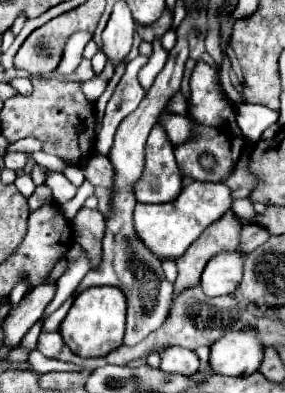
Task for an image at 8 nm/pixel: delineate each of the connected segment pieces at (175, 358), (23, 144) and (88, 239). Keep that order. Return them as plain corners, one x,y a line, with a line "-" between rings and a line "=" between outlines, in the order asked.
168,345
162,351
162,363
160,367
166,373
184,373
192,375
196,369
200,369
200,359
192,349
184,349
180,345
=
20,139
20,141
12,143
12,145
8,145
6,153
10,153
10,151
24,151
24,153
30,153
30,151
40,151
40,143
38,143
36,139
=
82,207
74,221
74,237
76,243
82,245
82,249
86,249
88,253
92,253
92,267
96,267
100,263
100,245
102,245
102,237
106,233
106,219
98,209
88,209

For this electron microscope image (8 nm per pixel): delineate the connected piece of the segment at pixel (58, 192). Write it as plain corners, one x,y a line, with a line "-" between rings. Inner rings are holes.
48,171
46,173
46,185
52,189
54,201
70,201
76,195
76,187
58,171

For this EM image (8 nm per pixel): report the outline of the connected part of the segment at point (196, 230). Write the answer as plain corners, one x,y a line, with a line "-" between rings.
190,183
182,189
182,193
168,203
138,203
134,209
134,227
138,237
148,243
148,249
156,253
160,259
176,259
184,255
184,251
200,237
200,233
220,219
232,205
232,189
224,183

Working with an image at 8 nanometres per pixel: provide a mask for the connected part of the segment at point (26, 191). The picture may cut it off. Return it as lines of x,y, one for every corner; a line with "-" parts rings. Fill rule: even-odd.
22,175
22,177
16,177
14,185
18,187
18,191
24,195
24,197
30,197
34,193
34,181
30,175

